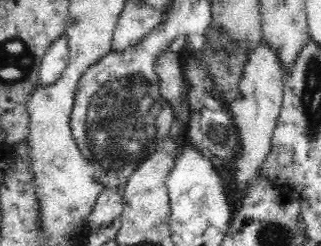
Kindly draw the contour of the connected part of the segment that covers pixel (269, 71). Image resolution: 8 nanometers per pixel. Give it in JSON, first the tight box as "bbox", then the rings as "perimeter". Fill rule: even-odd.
{"bbox":[227,39,284,191],"perimeter":[[[262,39],[249,54],[239,82],[240,94],[227,106],[231,114],[240,141],[235,162],[235,183],[245,191],[248,181],[261,170],[263,162],[271,151],[272,138],[283,104],[284,69],[276,51]]]}

